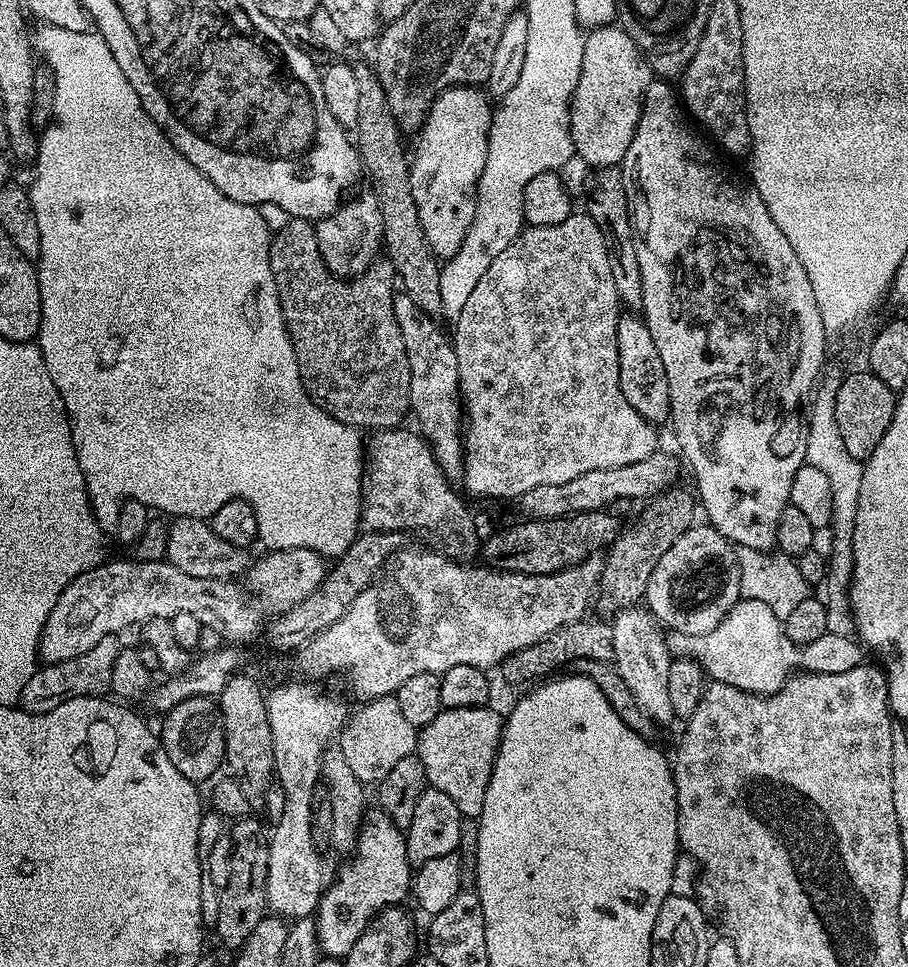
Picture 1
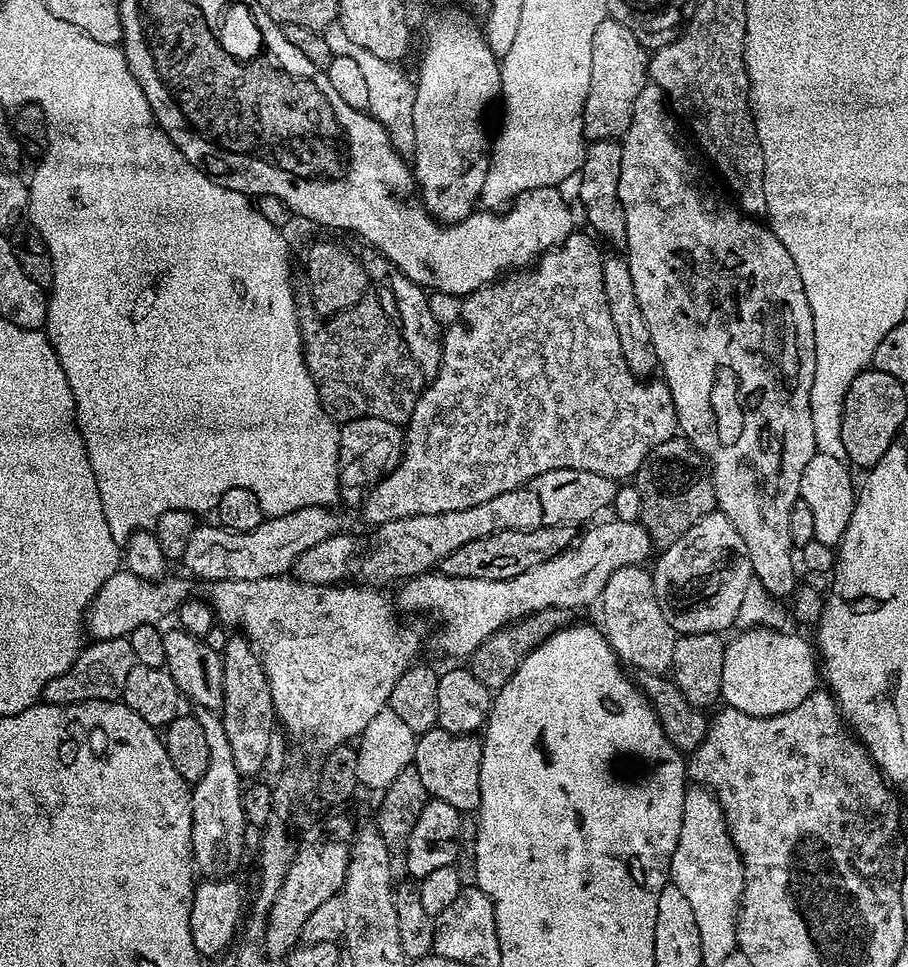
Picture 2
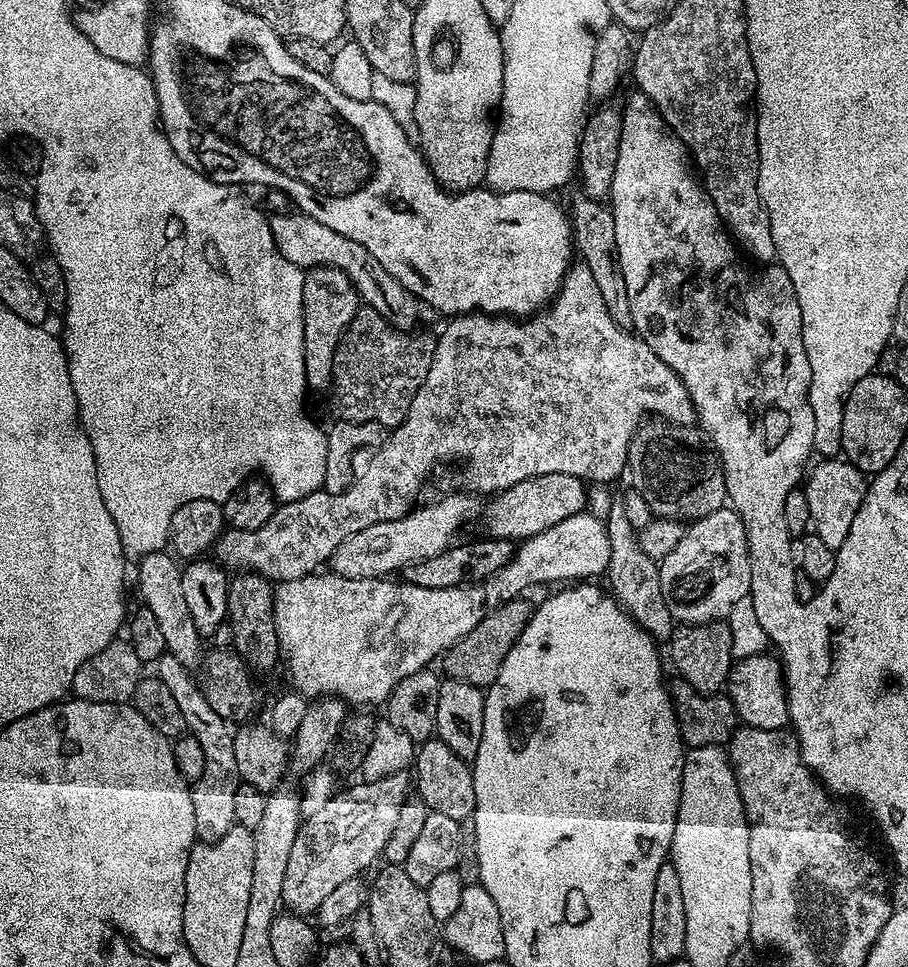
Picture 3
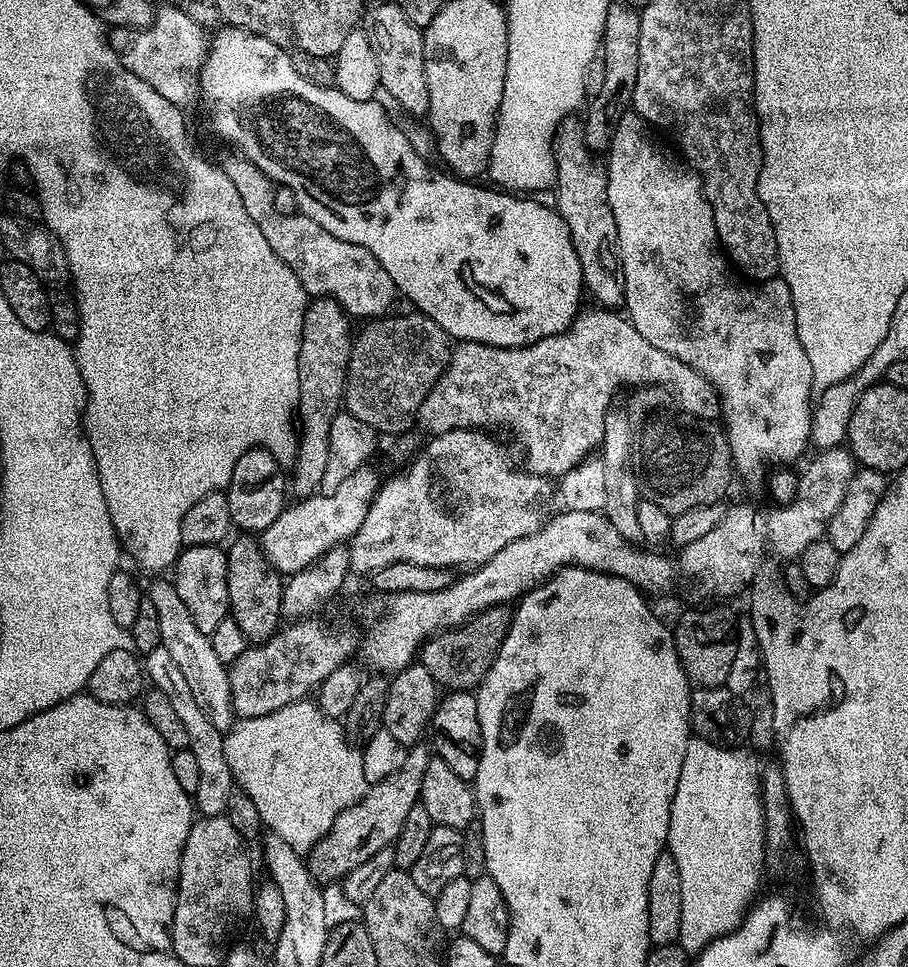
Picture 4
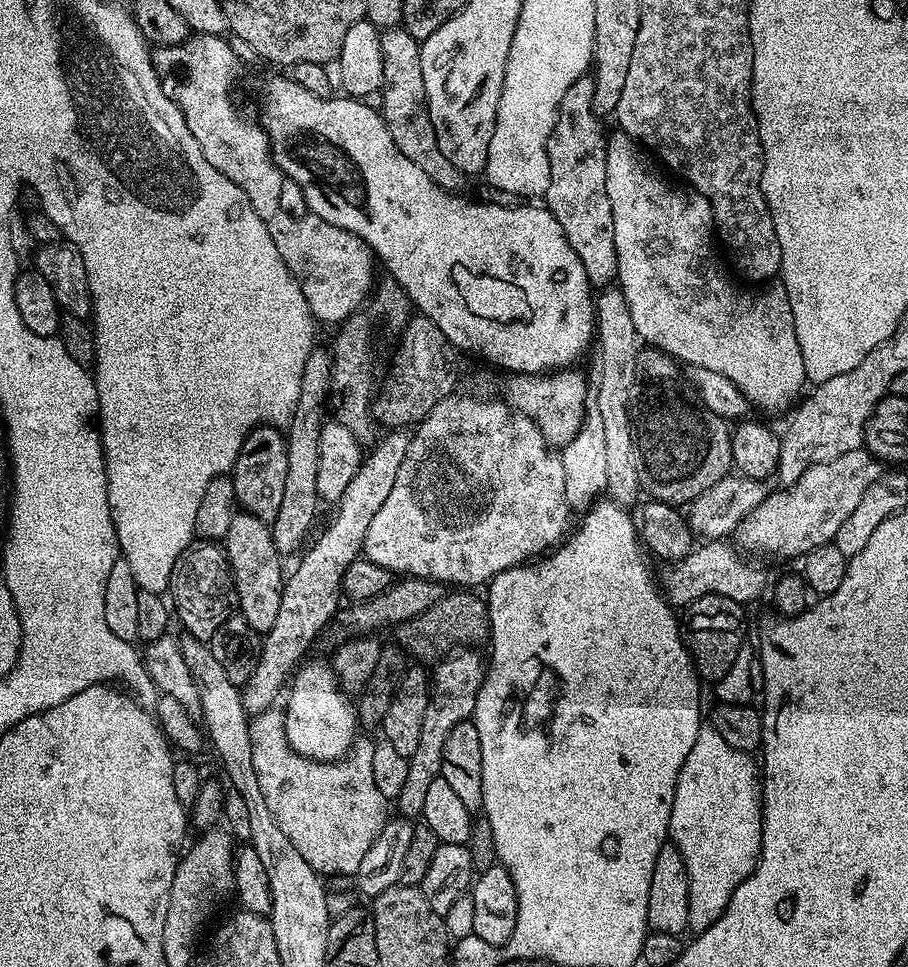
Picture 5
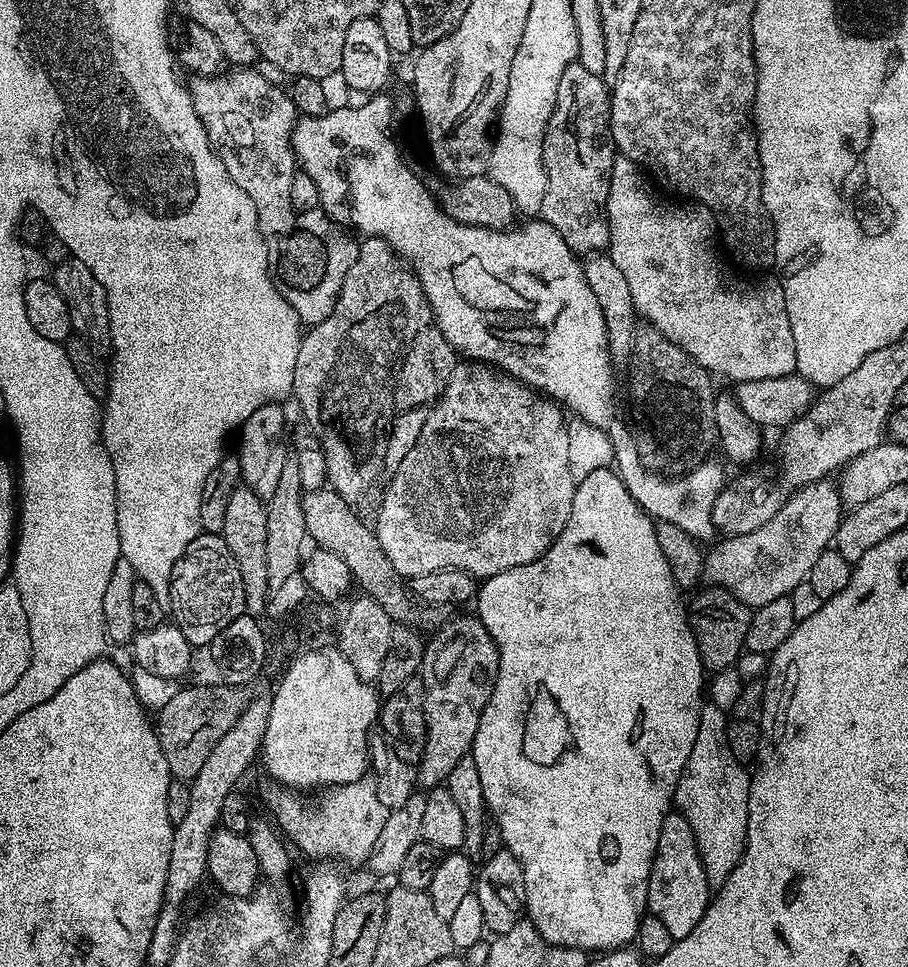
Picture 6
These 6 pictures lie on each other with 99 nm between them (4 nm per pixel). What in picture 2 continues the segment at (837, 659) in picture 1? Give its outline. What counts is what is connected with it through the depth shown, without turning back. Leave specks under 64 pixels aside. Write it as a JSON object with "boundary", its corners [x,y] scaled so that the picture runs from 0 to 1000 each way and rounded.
{"boundary":[[[818,650],[798,667],[795,687],[796,727],[827,741],[851,741],[877,733],[901,709],[903,690],[895,665],[866,651]]]}

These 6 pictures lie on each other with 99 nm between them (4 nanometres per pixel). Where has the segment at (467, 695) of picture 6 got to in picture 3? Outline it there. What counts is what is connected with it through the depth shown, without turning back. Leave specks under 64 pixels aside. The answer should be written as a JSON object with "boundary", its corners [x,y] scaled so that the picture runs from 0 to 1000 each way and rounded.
{"boundary":[[[448,797],[430,800],[430,805],[401,807],[396,811],[377,814],[362,827],[346,840],[340,841],[331,851],[328,867],[324,867],[324,875],[319,875],[319,888],[315,890],[315,909],[311,911],[311,935],[323,945],[347,945],[351,937],[377,912],[392,907],[400,907],[400,902],[413,889],[423,884],[425,871],[430,871],[430,862],[434,862],[434,854],[438,851],[438,842],[443,839],[445,828],[452,823],[452,802]]]}

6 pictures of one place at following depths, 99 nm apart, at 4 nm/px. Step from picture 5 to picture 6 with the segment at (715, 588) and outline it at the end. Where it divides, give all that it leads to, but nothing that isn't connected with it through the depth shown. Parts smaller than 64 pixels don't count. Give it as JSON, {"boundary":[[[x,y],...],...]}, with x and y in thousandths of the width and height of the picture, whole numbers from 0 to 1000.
{"boundary":[[[909,494],[884,502],[880,507],[873,508],[867,519],[852,532],[852,536],[835,548],[794,557],[794,563],[785,562],[785,567],[781,571],[779,569],[774,576],[774,595],[779,602],[781,600],[782,603],[790,604],[793,607],[790,609],[807,616],[809,620],[816,620],[825,631],[844,627],[844,623],[852,623],[852,618],[870,616],[877,606],[889,601],[901,575],[920,559],[927,537],[925,525],[927,526],[925,506],[915,495]]]}

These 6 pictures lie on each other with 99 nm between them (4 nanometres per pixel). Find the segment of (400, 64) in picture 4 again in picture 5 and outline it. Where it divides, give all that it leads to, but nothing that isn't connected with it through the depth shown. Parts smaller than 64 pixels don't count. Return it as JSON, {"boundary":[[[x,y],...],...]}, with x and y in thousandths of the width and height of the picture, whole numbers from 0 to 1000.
{"boundary":[[[444,27],[420,32],[419,42],[423,78],[421,119],[425,134],[430,134],[430,143],[434,143],[434,151],[438,151],[441,158],[452,163],[452,168],[456,168],[456,172],[460,172],[460,176],[465,176],[465,180],[469,180],[469,184],[474,184],[474,188],[478,188],[487,196],[514,200],[517,183],[504,172],[500,172],[500,168],[496,168],[491,159],[482,155],[482,143],[478,139],[478,130],[471,117],[469,85],[465,85],[464,42],[456,40]]]}

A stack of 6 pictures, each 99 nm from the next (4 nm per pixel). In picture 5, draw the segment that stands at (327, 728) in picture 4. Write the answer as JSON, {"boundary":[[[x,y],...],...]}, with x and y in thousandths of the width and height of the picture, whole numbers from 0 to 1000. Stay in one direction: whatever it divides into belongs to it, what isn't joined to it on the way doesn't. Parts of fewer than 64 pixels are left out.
{"boundary":[[[300,732],[289,739],[279,741],[274,746],[274,755],[276,788],[284,806],[284,814],[311,862],[323,872],[324,879],[341,892],[347,902],[357,906],[391,905],[401,883],[427,846],[426,830],[412,808],[413,766],[400,761],[393,762],[390,772],[380,783],[369,787],[350,787],[328,781],[318,771],[317,764],[314,763],[313,739],[307,733]]]}

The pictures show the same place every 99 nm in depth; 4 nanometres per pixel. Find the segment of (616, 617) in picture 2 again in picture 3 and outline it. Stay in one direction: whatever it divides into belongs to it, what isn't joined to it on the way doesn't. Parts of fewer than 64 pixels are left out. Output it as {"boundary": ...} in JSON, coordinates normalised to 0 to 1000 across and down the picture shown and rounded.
{"boundary":[[[678,519],[667,533],[667,545],[672,556],[672,581],[667,593],[669,607],[678,617],[683,628],[696,638],[697,643],[717,656],[724,664],[735,663],[740,657],[742,642],[738,631],[733,631],[733,618],[729,618],[727,584],[707,569],[702,547],[696,546],[691,529]]]}

